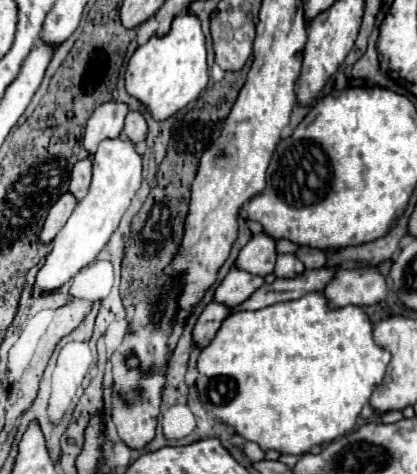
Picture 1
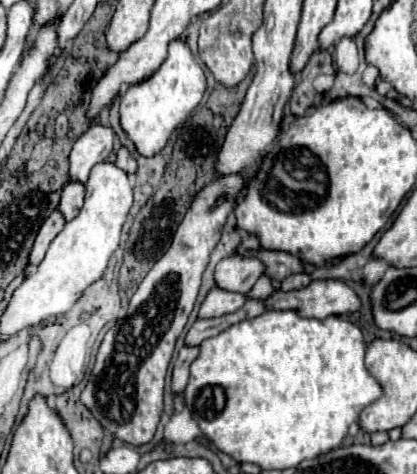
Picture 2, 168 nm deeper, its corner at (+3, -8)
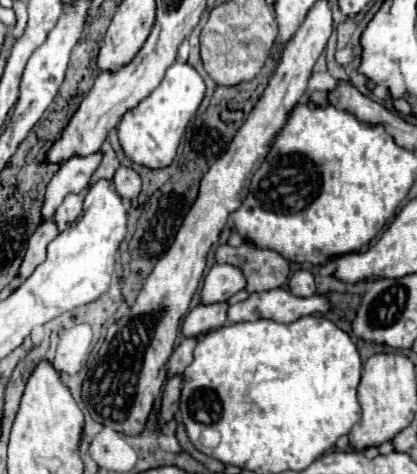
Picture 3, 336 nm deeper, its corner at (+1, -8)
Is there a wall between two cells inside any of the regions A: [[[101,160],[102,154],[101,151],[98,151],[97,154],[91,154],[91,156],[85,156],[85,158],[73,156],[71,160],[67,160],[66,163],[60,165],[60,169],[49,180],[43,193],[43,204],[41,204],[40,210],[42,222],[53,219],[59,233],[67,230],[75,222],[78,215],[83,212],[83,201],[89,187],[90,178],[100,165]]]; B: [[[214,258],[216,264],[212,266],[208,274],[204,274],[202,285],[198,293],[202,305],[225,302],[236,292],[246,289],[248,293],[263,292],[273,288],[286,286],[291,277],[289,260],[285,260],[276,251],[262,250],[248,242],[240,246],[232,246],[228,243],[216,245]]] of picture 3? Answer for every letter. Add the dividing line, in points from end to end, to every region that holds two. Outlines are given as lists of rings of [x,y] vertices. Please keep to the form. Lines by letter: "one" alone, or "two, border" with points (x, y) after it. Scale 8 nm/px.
A: two, border (84, 193), (70, 193), (57, 206), (53, 218)
B: two, border (216, 264), (230, 263), (234, 265), (244, 278), (245, 288)

